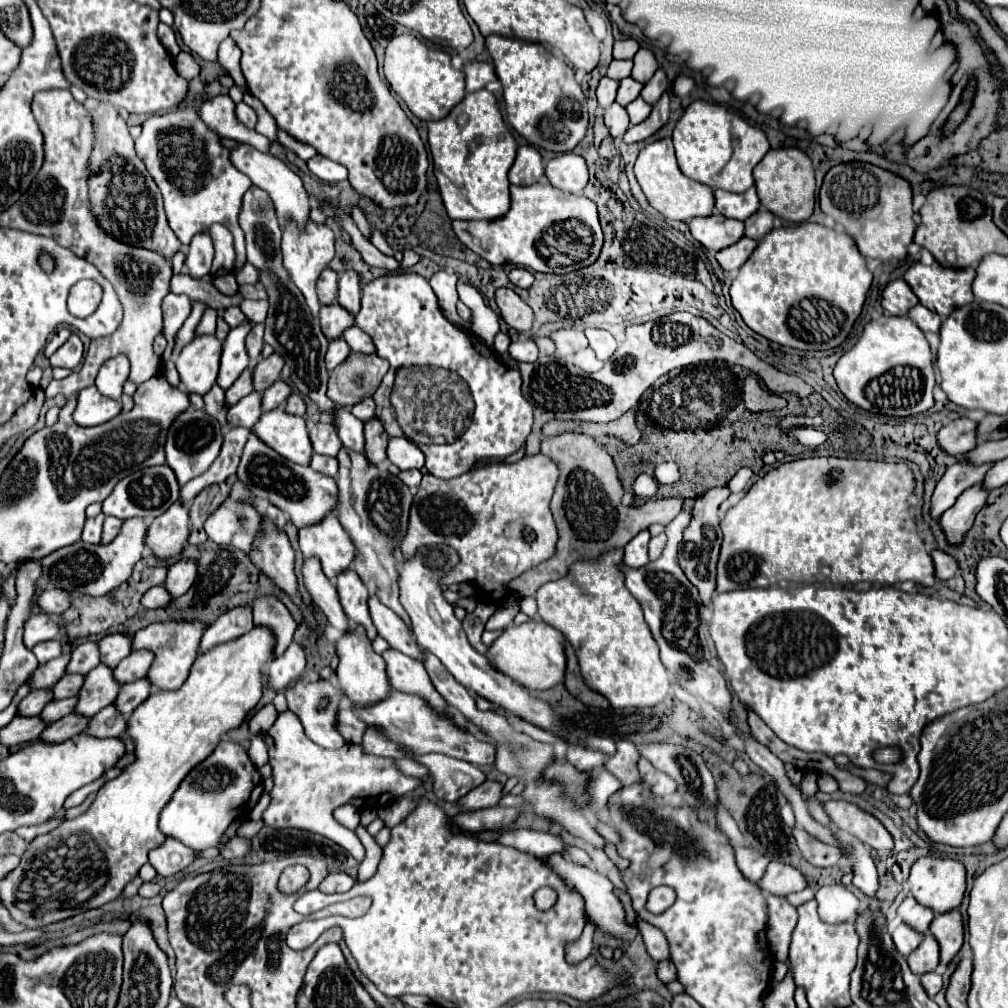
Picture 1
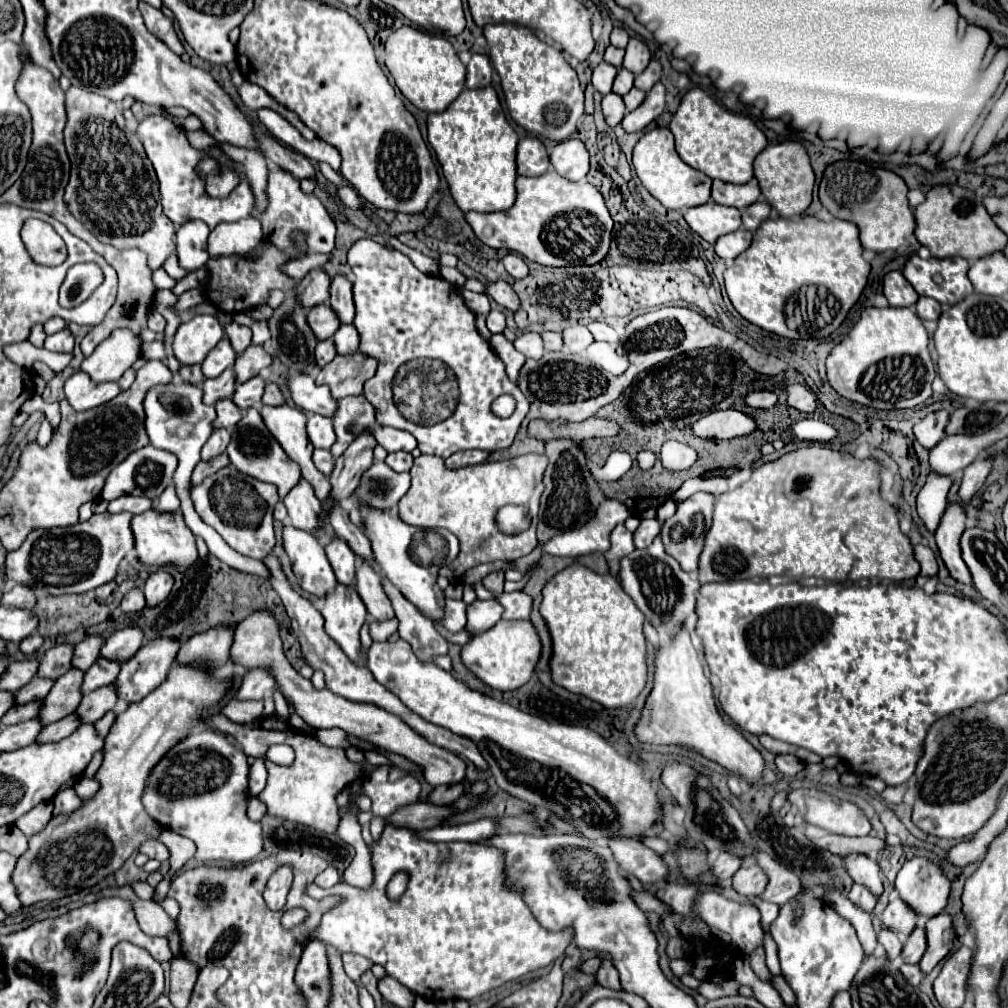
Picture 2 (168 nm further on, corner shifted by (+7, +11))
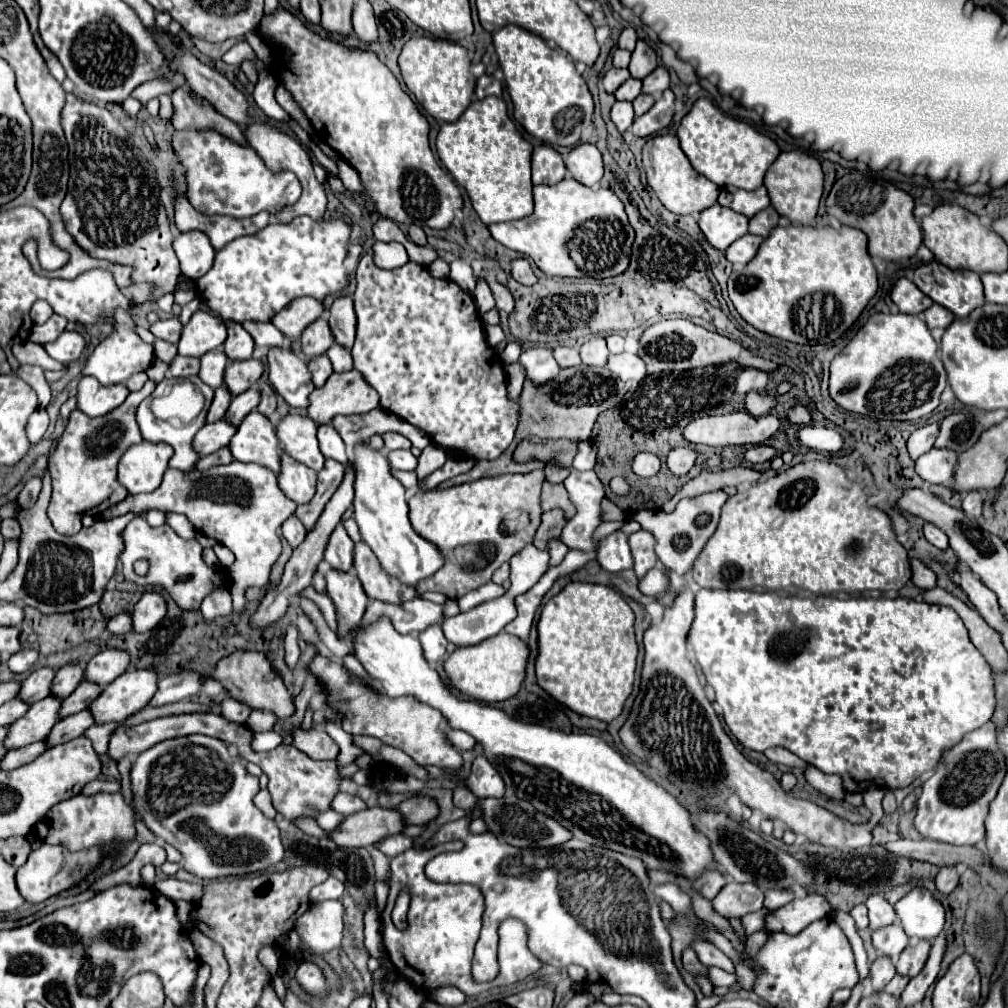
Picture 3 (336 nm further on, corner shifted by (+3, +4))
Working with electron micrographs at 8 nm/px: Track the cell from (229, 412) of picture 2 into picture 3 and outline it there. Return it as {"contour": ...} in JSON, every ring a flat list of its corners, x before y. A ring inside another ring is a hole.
{"contour":[[224,419,204,425,194,437,194,449,198,449,202,455,214,453,214,451,226,447,234,433,236,433,236,427,228,425]]}

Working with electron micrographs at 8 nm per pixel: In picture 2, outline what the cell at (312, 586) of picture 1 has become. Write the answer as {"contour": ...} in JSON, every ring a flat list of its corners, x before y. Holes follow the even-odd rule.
{"contour":[[286,526,284,550,290,556,294,576,298,576,302,590,324,598,330,590,338,586,330,562,324,554,324,548,314,536,306,534,304,530]]}

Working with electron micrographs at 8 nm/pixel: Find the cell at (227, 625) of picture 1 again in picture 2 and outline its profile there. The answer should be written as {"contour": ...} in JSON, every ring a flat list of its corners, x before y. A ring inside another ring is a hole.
{"contour":[[218,626,218,630,206,630,206,634,194,634,190,642,184,642,176,660,178,662,206,662,212,668,222,666,228,660,234,640,234,626]]}

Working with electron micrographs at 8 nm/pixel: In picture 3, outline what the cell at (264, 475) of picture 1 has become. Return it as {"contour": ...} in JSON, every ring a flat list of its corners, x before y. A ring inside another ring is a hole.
{"contour":[[258,411,242,419,228,447,236,461,266,465,274,473,280,471,280,441,268,417]]}

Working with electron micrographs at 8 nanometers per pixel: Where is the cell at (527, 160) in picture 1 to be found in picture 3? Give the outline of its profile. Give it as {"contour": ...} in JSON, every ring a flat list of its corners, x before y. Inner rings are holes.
{"contour":[[536,145,532,153,532,181,534,185,554,185,568,173,562,155,550,145]]}

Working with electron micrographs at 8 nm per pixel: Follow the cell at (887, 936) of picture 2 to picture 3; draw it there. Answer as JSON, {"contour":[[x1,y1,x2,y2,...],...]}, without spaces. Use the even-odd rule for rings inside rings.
{"contour":[[880,957,872,963,870,967,870,985,872,985,872,991,882,991,884,985,896,975,896,969,894,969,894,963,888,959,888,957]]}

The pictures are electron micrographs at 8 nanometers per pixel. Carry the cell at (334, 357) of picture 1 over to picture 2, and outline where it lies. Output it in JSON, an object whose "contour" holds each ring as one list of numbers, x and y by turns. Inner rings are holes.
{"contour":[[328,338,328,340,320,340,318,346,316,346,316,362,318,362,318,366,320,366,320,368,326,366,334,356,336,356,336,350,334,350,334,342,332,342,332,338]]}

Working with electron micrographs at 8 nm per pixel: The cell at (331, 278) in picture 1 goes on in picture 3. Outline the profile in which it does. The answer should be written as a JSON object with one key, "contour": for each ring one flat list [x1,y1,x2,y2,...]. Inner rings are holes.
{"contour":[[300,297,294,299,292,303,288,303,274,319,272,323,282,331,282,335,298,349,300,343,300,335,302,331,314,323,320,315,324,313,324,307,320,301,312,299,312,297]]}

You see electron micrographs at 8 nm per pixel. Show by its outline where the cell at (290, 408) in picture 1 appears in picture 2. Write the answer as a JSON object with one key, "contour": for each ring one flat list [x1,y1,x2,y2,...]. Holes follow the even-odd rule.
{"contour":[[266,384,266,392,262,396,262,404,268,404,268,406,282,406,284,404,284,394,278,388,278,384]]}

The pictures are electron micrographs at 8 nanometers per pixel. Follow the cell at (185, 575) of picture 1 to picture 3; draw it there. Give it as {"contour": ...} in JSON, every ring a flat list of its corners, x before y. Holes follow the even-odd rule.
{"contour":[[144,593,132,609,132,631,146,633,154,629,166,615,166,601,158,593]]}

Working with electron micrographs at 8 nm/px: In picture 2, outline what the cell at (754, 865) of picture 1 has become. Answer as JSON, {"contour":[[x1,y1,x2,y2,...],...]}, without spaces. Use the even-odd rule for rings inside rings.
{"contour":[[720,852,720,856,712,864,712,870,714,870,714,874,718,876,720,882,728,882,738,872,742,862,744,862,744,858,734,858,734,854]]}

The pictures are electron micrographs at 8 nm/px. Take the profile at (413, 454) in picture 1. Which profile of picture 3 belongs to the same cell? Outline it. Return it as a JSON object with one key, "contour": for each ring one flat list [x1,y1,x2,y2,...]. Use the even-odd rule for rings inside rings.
{"contour":[[384,433,382,439,384,439,384,447,388,451,392,451,392,449,410,449,412,447,410,441,400,433]]}

